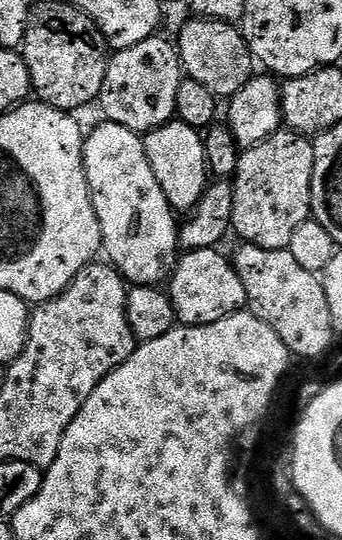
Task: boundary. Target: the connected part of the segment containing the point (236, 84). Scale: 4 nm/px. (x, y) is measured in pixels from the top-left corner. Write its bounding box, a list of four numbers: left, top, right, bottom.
[176,17,256,97]

